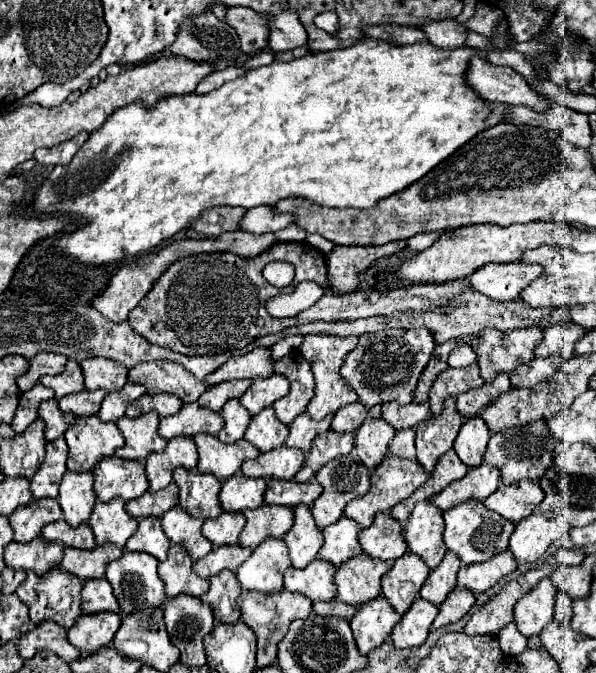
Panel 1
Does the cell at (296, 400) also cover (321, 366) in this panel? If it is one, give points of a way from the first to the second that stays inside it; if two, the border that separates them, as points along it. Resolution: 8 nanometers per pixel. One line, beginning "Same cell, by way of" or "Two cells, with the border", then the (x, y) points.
Two cells, with the border (299, 349), (302, 356), (310, 364), (315, 378), (315, 394), (312, 400), (310, 400), (306, 411)

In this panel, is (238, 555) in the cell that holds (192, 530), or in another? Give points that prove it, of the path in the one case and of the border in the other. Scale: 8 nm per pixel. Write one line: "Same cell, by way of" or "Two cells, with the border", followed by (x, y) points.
Two cells, with the border (193, 561), (199, 560), (201, 557), (207, 556), (212, 551), (213, 547)

